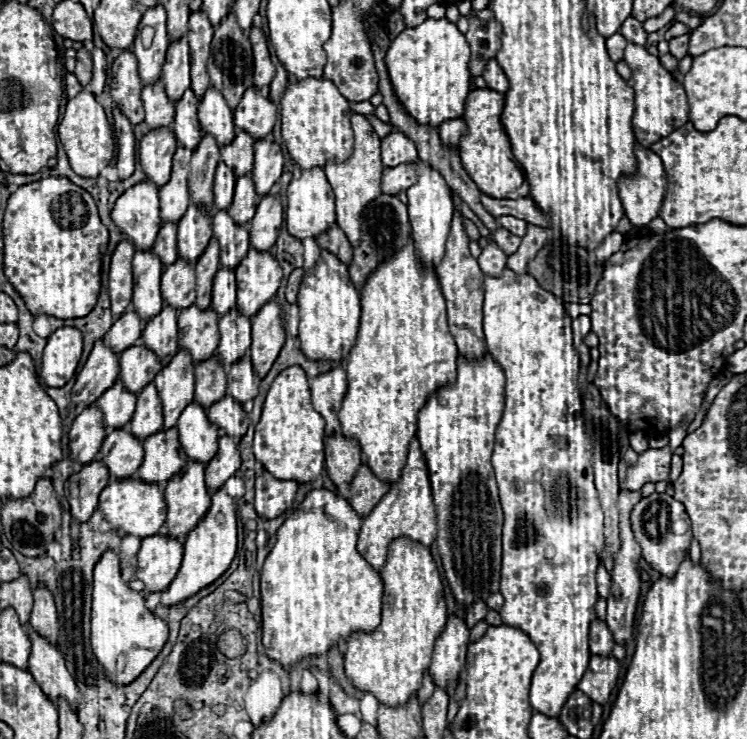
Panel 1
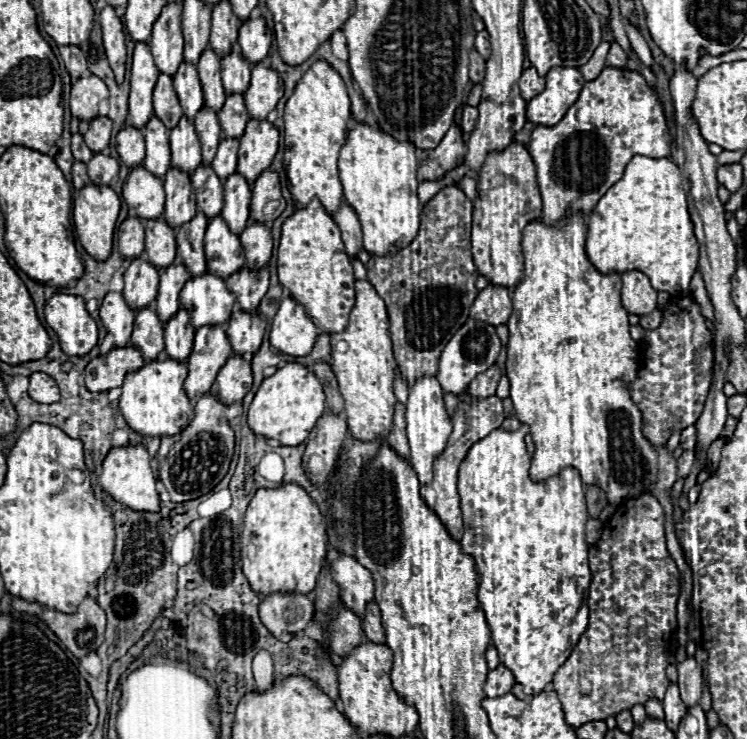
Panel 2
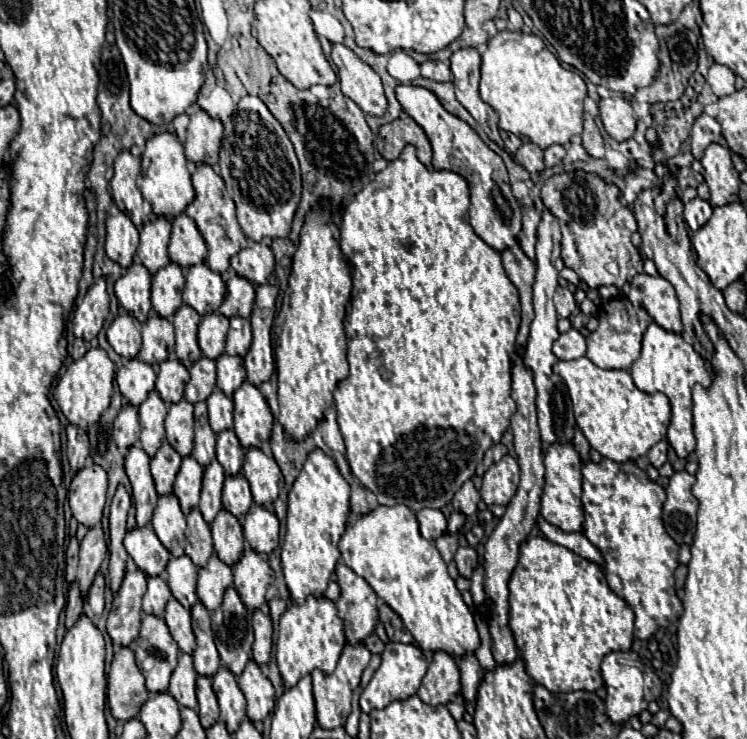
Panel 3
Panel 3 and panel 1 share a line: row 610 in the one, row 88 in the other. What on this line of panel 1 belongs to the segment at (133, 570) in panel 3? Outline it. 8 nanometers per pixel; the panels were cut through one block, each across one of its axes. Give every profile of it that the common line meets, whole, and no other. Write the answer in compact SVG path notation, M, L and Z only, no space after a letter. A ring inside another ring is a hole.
M122 52L112 64L112 82L110 82L112 98L122 110L122 114L136 126L144 120L144 108L140 100L142 80L138 76L138 62L134 54Z

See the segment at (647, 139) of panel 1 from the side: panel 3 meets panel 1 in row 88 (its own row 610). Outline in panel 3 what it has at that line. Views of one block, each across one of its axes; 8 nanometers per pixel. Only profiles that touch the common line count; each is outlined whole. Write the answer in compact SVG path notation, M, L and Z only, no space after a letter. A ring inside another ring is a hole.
M602 458L602 462L584 462L582 464L582 506L584 506L584 524L582 534L600 550L604 558L604 570L608 586L622 596L636 614L634 636L640 640L650 638L658 628L666 628L682 616L682 602L676 596L674 570L678 566L678 544L668 536L662 524L662 504L666 500L666 490L648 478L644 470L636 466L634 460L624 464Z

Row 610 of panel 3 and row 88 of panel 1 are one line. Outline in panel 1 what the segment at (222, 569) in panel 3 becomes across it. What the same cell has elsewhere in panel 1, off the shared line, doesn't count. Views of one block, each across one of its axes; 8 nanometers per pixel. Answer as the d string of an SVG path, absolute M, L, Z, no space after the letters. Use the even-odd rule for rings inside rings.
M212 86L206 90L200 106L198 106L198 118L202 132L214 136L218 146L226 146L234 140L236 130L232 124L232 112L226 106L222 94L214 90Z

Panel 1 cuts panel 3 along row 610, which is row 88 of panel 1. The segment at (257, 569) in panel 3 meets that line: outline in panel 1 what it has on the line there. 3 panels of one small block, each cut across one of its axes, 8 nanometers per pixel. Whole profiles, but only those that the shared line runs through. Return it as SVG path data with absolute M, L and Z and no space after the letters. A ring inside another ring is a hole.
M250 88L234 112L234 126L248 132L254 140L262 140L272 132L276 124L276 112L276 104L264 98L258 90Z

